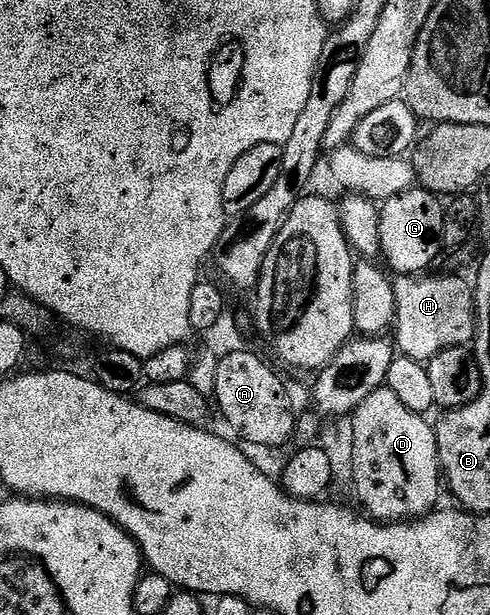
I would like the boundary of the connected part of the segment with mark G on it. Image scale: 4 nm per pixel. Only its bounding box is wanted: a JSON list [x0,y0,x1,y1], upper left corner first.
[379,187,446,275]

